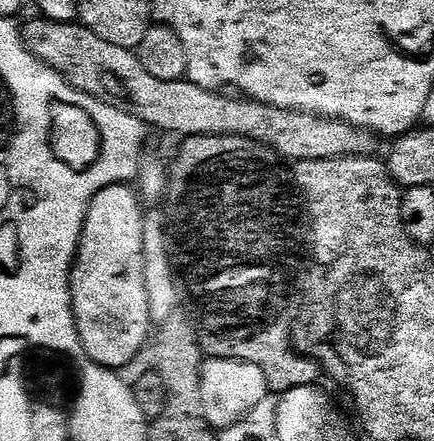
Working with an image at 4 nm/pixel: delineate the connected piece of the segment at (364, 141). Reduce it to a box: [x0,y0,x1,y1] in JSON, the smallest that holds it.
[21,18,376,162]

